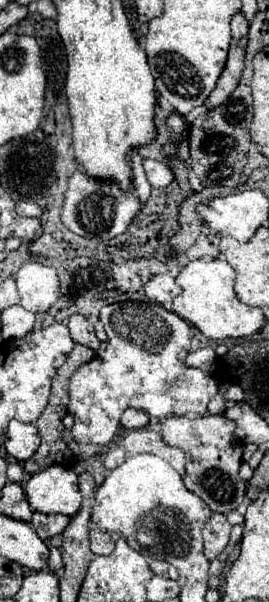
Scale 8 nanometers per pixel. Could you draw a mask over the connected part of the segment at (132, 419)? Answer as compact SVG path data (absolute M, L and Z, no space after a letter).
M126 409L122 415L122 425L126 429L140 429L148 425L148 415L144 411L136 411L136 409Z

